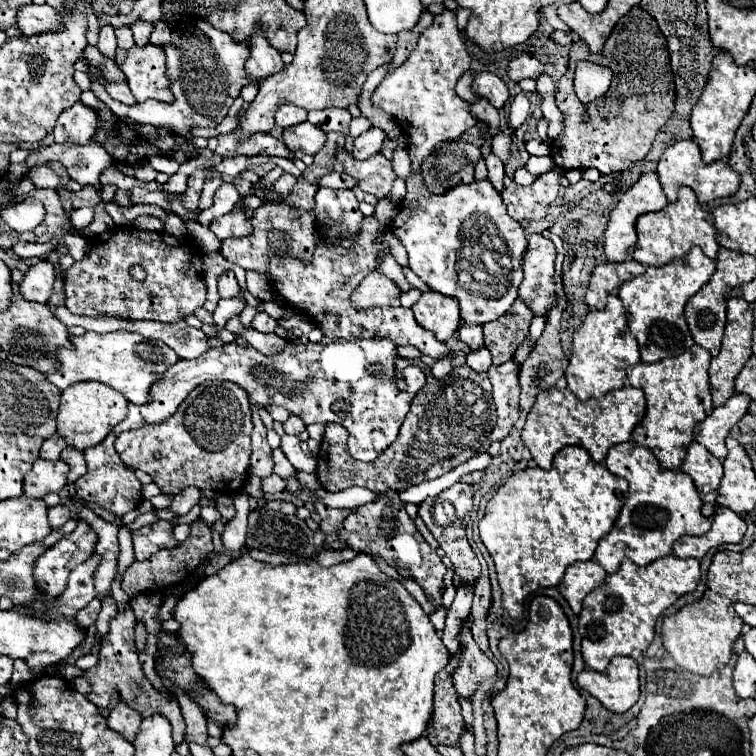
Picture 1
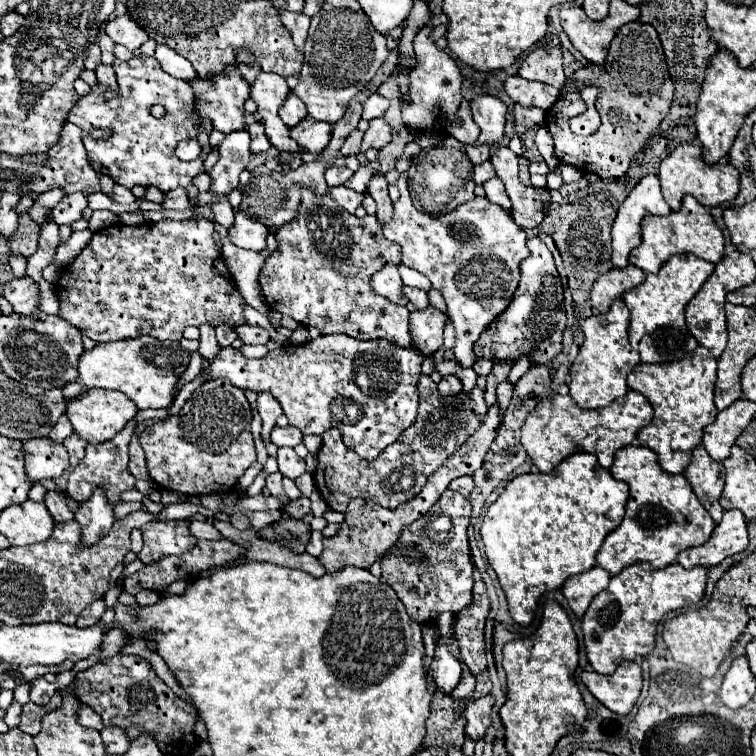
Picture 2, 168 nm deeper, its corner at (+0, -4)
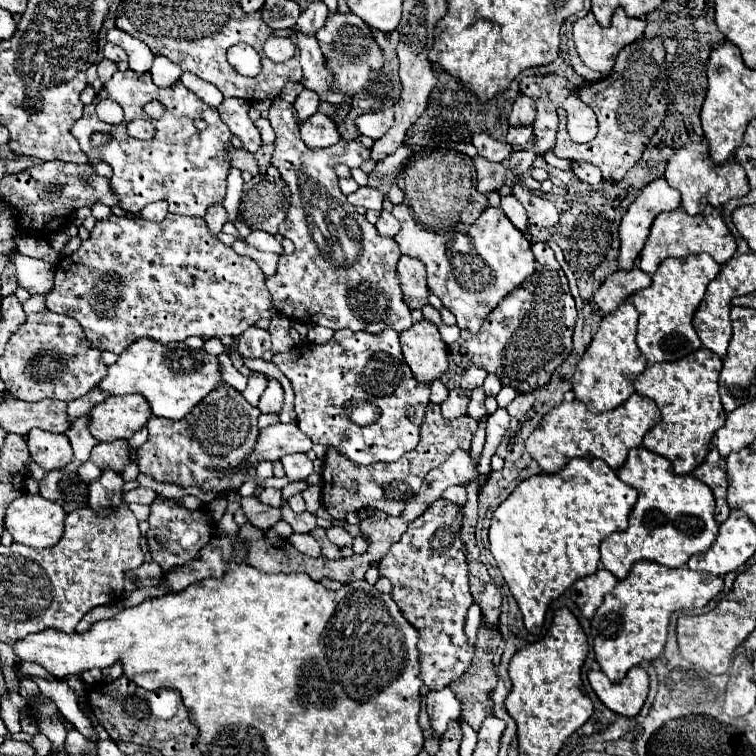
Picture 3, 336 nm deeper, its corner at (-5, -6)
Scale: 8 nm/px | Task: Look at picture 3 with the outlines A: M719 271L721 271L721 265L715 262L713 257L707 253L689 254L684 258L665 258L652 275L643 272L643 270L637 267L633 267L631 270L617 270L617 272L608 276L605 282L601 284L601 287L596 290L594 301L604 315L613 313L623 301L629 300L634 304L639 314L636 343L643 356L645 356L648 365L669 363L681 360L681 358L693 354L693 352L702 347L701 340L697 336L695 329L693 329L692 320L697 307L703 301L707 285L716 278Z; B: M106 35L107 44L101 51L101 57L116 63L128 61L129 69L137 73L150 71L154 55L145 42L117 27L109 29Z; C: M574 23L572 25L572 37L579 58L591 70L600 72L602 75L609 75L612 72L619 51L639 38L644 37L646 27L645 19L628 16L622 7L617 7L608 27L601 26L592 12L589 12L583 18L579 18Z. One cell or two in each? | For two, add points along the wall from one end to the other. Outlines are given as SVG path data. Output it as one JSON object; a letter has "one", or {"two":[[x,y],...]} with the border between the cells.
{"A":{"two":[[651,275],[651,283],[636,291],[629,299]]},"B":{"two":[[107,41],[116,43],[125,52],[128,60]]},"C":"one"}

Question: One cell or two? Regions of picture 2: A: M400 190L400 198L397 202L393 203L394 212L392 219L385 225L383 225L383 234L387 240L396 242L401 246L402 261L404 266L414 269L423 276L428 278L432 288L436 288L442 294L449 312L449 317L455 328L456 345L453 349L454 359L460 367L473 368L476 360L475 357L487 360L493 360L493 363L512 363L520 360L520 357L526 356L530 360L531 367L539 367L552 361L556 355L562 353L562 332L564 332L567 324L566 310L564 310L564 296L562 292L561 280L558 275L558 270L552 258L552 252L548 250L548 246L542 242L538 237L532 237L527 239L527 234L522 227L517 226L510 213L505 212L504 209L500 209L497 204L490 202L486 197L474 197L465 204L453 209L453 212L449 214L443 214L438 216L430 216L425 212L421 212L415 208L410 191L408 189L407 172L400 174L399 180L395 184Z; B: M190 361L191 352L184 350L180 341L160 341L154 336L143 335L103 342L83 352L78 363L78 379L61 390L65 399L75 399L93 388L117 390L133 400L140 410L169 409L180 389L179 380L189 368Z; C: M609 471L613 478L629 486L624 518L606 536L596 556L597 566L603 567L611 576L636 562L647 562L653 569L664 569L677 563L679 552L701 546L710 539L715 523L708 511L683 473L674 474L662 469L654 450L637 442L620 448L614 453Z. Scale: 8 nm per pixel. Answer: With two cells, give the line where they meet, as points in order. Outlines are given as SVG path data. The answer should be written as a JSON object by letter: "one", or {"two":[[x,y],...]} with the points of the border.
{"A":{"two":[[527,239],[529,253],[520,262],[517,286],[504,309],[472,344],[475,356]]},"B":"one","C":"one"}

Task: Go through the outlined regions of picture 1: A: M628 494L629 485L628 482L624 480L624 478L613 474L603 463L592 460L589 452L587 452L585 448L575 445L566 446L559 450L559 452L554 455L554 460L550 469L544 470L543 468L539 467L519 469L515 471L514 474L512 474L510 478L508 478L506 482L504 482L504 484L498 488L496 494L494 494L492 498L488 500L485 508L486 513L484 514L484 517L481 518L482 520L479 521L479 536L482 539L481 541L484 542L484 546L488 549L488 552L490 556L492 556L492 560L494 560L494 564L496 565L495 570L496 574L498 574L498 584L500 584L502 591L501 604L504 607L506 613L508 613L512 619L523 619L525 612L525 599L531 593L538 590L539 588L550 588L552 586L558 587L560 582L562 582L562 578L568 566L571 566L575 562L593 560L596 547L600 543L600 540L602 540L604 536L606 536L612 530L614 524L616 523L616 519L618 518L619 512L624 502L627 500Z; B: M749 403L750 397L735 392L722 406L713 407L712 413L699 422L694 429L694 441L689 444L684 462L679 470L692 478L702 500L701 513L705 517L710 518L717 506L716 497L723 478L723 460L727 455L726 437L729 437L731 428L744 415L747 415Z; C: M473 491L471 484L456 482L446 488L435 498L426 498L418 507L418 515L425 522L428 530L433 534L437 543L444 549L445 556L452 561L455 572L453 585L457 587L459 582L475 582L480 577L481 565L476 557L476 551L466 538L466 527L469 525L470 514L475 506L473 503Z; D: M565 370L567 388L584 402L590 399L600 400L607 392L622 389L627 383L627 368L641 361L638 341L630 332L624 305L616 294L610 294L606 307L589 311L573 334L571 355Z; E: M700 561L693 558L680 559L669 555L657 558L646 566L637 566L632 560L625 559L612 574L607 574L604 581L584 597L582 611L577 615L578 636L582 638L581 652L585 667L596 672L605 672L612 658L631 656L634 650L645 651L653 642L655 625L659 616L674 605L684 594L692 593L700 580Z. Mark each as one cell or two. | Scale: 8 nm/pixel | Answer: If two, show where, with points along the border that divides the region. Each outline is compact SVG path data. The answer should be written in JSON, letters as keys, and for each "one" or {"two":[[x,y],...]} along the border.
{"A":"one","B":{"two":[[694,441],[703,445],[722,461]]},"C":"one","D":"one","E":"one"}

